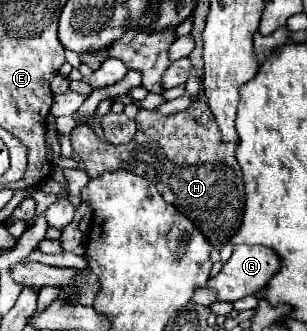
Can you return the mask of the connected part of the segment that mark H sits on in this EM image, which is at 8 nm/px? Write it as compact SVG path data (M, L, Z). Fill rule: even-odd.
M196 100L190 108L172 116L142 108L136 120L138 134L122 146L102 144L86 124L78 124L70 132L72 148L82 158L86 174L92 178L102 176L108 170L128 168L130 172L144 176L156 184L166 202L186 214L194 226L204 232L204 238L212 248L220 250L240 230L246 206L242 170L234 156L236 144L224 144L220 140L216 120L204 100Z

